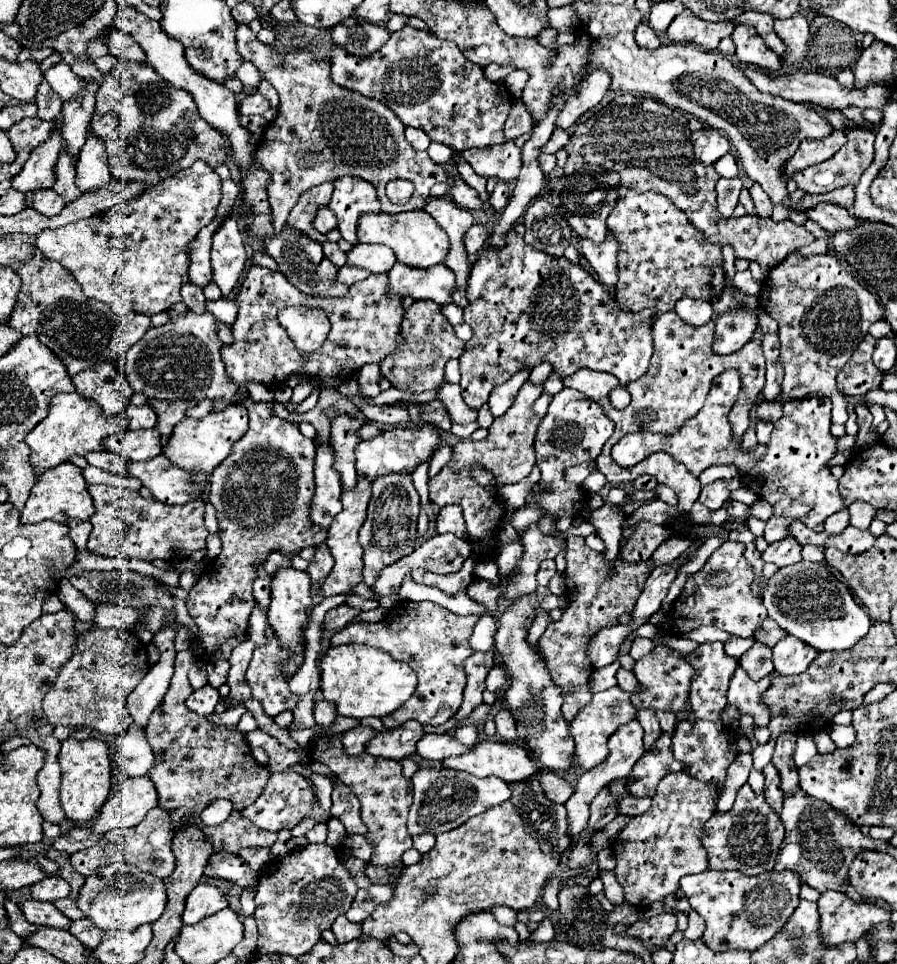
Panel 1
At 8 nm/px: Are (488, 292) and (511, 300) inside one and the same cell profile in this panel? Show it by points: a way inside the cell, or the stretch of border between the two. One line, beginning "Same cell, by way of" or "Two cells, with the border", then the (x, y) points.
Same cell, by way of (500, 294)

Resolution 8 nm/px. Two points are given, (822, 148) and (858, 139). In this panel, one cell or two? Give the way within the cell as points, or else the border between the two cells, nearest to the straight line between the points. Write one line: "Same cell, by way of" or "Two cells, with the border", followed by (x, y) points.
Two cells, with the border (791, 178), (796, 172), (813, 165), (818, 165), (834, 157), (835, 153), (848, 141), (844, 131)

